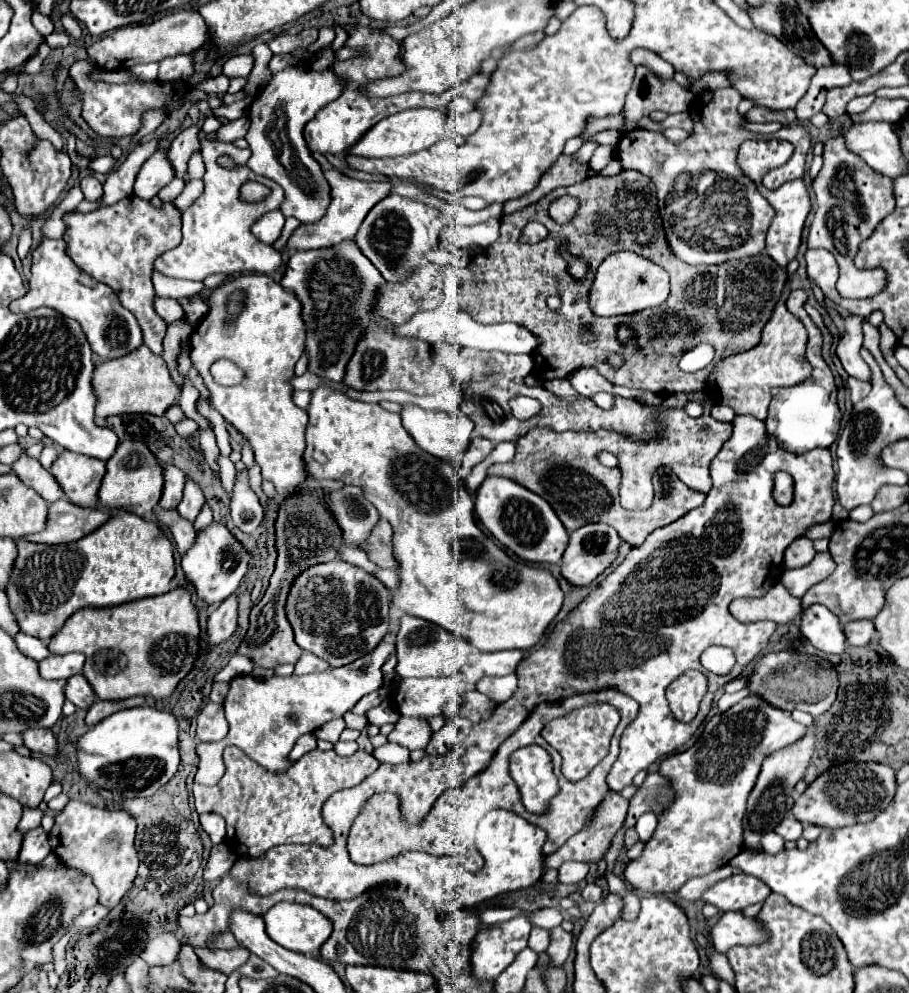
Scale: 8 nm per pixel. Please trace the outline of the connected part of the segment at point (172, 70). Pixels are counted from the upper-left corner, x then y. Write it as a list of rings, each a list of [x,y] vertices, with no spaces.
[[[175,55],[159,61],[159,81],[189,79],[193,75],[193,61],[189,55]]]

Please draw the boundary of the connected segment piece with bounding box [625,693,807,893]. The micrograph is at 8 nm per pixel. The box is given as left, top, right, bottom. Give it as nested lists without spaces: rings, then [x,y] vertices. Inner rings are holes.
[[[749,695],[743,701],[735,703],[731,709],[725,713],[713,715],[701,739],[689,747],[683,753],[671,755],[661,761],[659,773],[669,777],[673,789],[675,789],[675,801],[669,809],[665,809],[659,815],[659,825],[655,829],[655,835],[647,841],[643,855],[637,861],[631,861],[625,869],[627,881],[641,891],[649,893],[673,893],[679,887],[683,887],[691,877],[707,875],[713,869],[719,869],[727,865],[741,849],[743,849],[743,813],[745,813],[745,803],[755,787],[757,775],[761,771],[761,763],[767,755],[773,751],[783,749],[783,745],[791,745],[803,737],[807,731],[805,725],[793,721],[789,711],[777,709],[771,703],[763,701],[759,695]]]

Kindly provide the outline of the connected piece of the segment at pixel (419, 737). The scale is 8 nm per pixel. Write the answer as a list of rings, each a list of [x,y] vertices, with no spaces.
[[[401,717],[395,723],[393,733],[389,735],[389,741],[399,743],[407,749],[425,749],[431,739],[431,729],[425,719],[411,719],[411,717]]]

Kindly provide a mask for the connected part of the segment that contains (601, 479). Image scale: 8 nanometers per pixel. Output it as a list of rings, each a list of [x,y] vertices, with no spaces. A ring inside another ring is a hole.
[[[531,429],[527,437],[521,437],[517,441],[515,459],[511,463],[491,465],[487,469],[487,475],[517,481],[525,489],[539,493],[539,497],[543,497],[545,501],[551,501],[555,513],[559,513],[559,519],[569,533],[577,531],[587,523],[607,523],[617,529],[619,537],[633,547],[641,545],[651,531],[677,521],[705,501],[703,493],[687,489],[687,485],[683,485],[683,481],[679,481],[679,477],[675,477],[671,469],[663,467],[653,475],[655,499],[651,509],[623,509],[619,505],[621,471],[601,465],[597,459],[599,451],[593,451],[603,450],[603,433],[611,432],[599,430],[595,433],[551,433],[551,429]]]

